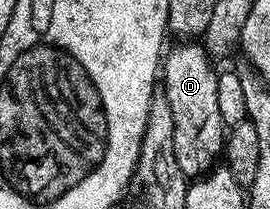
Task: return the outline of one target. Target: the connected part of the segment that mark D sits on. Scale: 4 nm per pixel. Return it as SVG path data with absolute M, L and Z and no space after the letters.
M178 42L178 45L175 46L174 49L167 51L165 55L163 55L160 61L160 84L162 84L166 89L164 89L164 95L166 101L168 102L168 106L172 110L172 122L174 123L174 129L172 130L172 142L174 143L174 157L176 158L176 162L180 166L180 170L182 173L188 178L197 178L203 173L207 171L211 167L212 161L210 159L213 158L214 155L221 153L224 148L224 125L222 123L222 119L220 118L220 105L218 103L218 99L216 99L216 82L218 81L218 72L216 68L213 68L212 65L212 57L209 52L206 51L205 47L201 43L198 42Z

